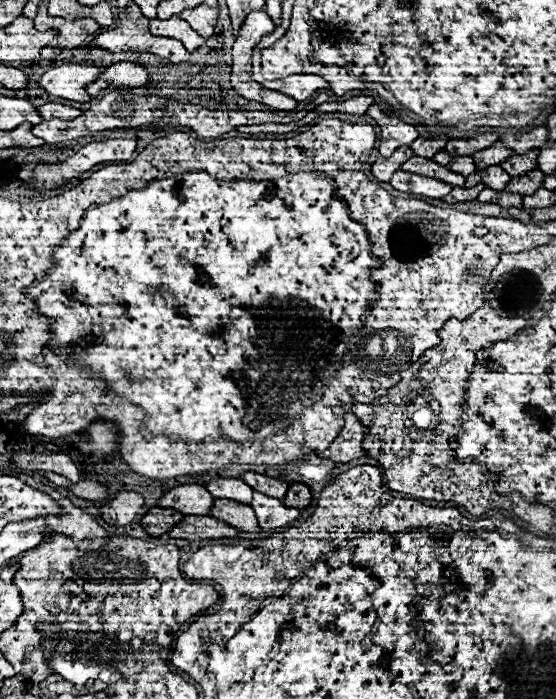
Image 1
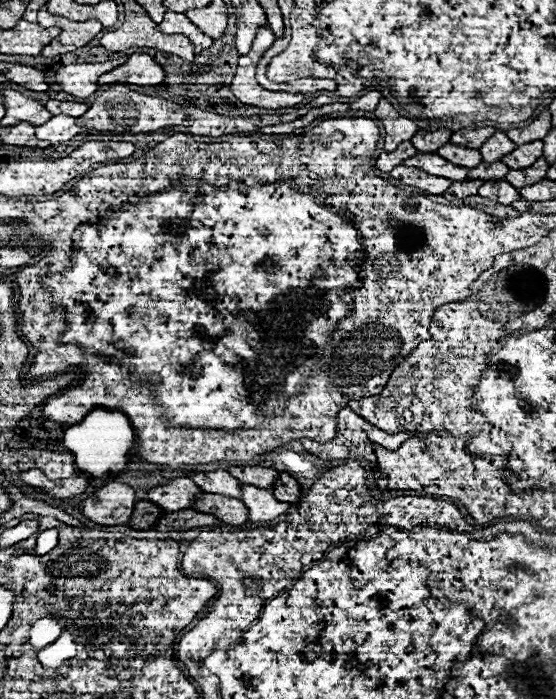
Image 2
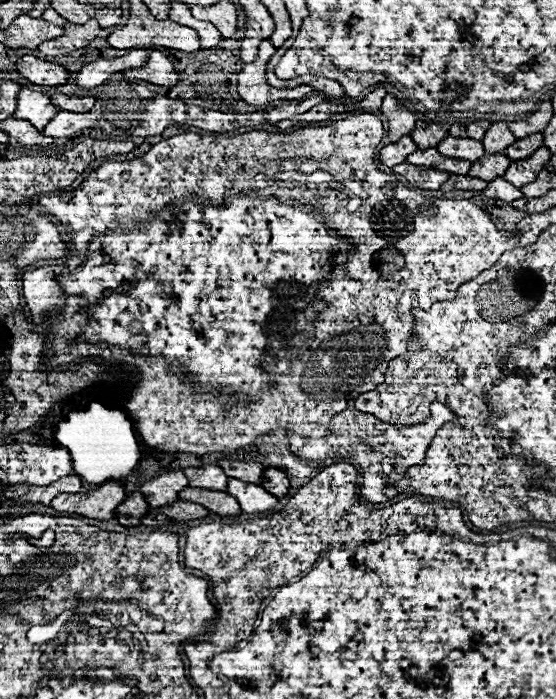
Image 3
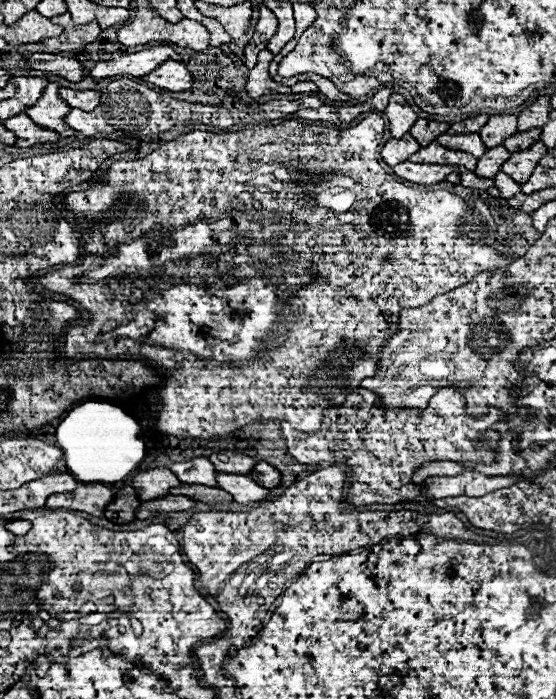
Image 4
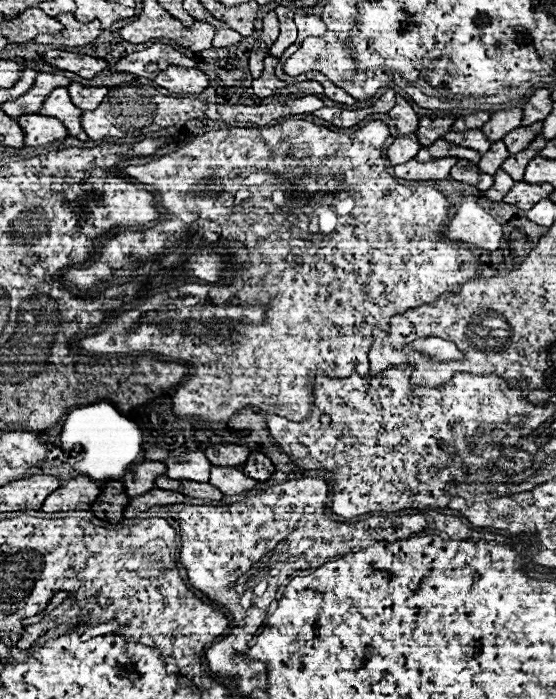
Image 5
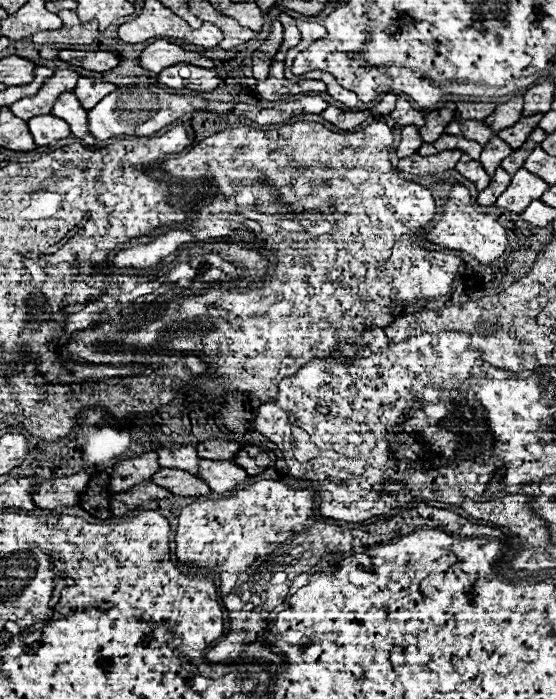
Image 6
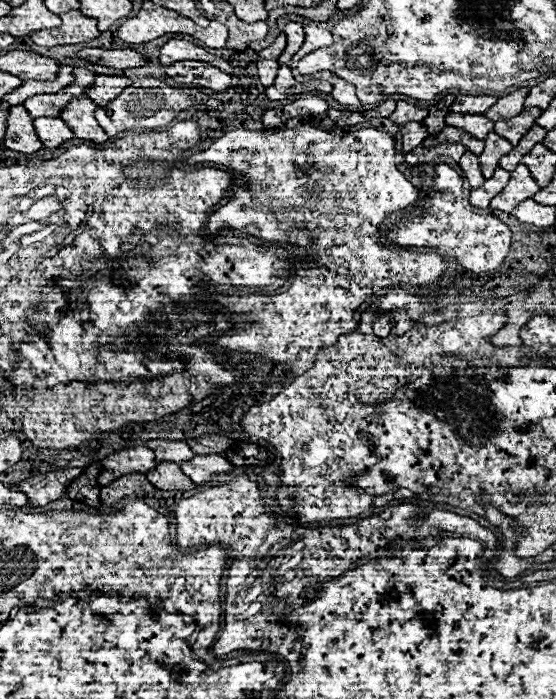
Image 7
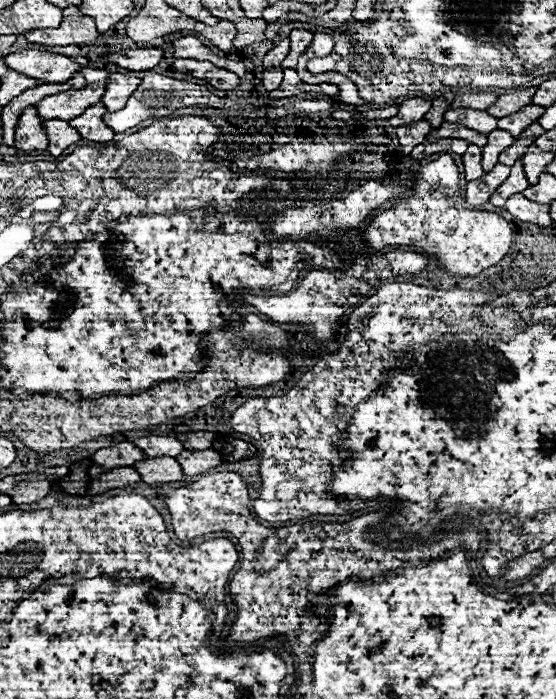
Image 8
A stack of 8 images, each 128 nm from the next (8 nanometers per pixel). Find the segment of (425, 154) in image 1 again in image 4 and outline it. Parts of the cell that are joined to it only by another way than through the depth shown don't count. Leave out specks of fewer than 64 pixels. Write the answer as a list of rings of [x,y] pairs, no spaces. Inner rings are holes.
[[[420,118],[420,120],[410,128],[410,134],[418,140],[420,146],[428,146],[428,144],[432,144],[440,134],[444,134],[448,128],[450,128],[450,124],[446,124],[446,122],[428,122],[428,120]]]

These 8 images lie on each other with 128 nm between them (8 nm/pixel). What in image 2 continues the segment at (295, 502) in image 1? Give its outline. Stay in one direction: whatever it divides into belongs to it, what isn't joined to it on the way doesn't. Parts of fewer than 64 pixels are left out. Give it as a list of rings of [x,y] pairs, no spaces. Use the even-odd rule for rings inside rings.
[[[280,472],[278,474],[278,480],[274,482],[274,488],[272,488],[272,494],[280,500],[280,502],[298,502],[300,500],[300,486],[298,482],[286,474],[286,472]]]

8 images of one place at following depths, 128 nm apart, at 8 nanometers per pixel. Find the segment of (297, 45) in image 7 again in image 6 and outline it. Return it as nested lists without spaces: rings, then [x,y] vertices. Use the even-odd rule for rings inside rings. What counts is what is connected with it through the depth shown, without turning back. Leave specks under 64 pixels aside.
[[[280,14],[278,20],[280,20],[282,26],[284,26],[284,42],[282,42],[280,50],[278,50],[278,54],[274,56],[274,60],[284,62],[286,52],[288,52],[290,48],[294,48],[294,46],[300,42],[300,30],[298,30],[298,26],[296,26],[296,20],[290,18],[290,16],[286,16],[286,14]]]

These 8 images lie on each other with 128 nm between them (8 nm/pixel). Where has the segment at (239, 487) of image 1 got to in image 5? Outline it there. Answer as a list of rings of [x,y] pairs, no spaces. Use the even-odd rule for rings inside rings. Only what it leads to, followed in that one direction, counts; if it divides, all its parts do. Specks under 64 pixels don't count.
[[[190,452],[184,460],[166,460],[166,474],[176,480],[208,482],[210,462],[202,452]]]

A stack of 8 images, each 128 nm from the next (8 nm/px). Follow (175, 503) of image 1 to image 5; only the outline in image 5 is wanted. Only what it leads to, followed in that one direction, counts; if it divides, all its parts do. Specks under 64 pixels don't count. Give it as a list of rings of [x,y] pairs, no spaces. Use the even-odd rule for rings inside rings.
[[[146,460],[142,464],[132,464],[130,470],[122,476],[124,490],[128,496],[140,496],[142,492],[148,492],[154,488],[154,478],[158,474],[166,474],[166,466],[162,462]]]

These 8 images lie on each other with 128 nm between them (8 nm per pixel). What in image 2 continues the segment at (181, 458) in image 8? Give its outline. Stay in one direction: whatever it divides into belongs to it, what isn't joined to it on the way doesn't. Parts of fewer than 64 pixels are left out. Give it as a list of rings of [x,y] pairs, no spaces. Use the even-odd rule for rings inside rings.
[[[242,484],[240,490],[242,490],[240,500],[246,504],[252,522],[268,522],[268,520],[274,520],[280,514],[286,514],[290,510],[288,502],[276,500],[272,496],[272,492],[264,490],[264,488]]]

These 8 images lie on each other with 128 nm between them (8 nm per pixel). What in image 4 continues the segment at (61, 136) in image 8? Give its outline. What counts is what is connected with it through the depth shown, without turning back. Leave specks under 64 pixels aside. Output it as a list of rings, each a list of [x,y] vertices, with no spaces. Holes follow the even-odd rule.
[[[24,112],[14,116],[14,118],[10,118],[10,120],[6,120],[4,126],[16,134],[16,146],[20,146],[20,148],[28,148],[28,146],[34,146],[34,144],[60,140],[58,132],[34,124],[30,120],[30,116],[26,116]]]

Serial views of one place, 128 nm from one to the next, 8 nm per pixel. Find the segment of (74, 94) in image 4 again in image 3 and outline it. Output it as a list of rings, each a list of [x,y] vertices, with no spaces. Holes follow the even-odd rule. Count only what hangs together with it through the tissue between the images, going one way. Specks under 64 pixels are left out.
[[[54,94],[52,102],[62,108],[62,110],[70,110],[70,112],[90,112],[90,108],[94,106],[96,98],[94,96],[86,96],[86,98],[78,98],[78,96],[66,96],[66,94]]]

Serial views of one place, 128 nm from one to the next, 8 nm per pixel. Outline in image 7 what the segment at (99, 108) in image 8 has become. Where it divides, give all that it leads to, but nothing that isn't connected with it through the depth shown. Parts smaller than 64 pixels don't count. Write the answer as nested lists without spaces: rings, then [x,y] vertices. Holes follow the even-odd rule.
[[[90,98],[72,100],[62,112],[62,120],[66,120],[66,124],[70,124],[76,138],[102,144],[108,140],[108,136],[94,120],[94,108],[98,108],[98,106]]]

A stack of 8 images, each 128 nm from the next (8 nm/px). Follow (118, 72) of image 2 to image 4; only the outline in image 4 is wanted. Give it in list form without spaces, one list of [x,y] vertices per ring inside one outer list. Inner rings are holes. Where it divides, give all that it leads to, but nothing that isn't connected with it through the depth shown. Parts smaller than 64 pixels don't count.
[[[166,60],[152,74],[148,74],[146,80],[172,92],[184,92],[184,90],[190,90],[190,86],[194,86],[194,78],[190,70],[176,60]]]

